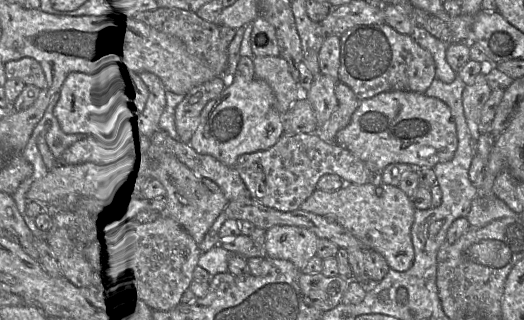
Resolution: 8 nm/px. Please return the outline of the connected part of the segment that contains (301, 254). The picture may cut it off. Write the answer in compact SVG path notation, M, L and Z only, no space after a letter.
M274 226L265 232L264 253L272 259L290 261L302 271L317 254L318 237L297 226Z

